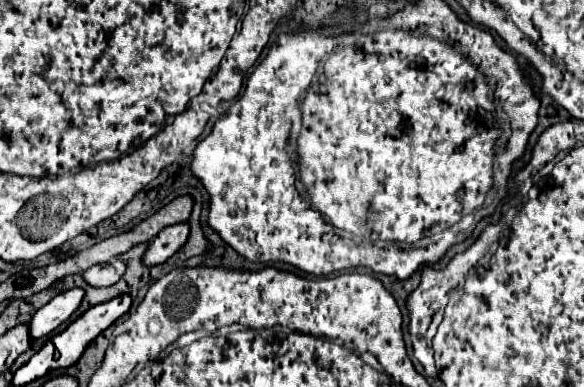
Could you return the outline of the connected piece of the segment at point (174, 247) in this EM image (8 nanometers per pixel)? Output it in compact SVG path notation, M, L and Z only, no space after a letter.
M173 224L171 228L163 228L163 232L159 232L159 236L155 236L153 242L149 242L145 254L143 254L143 264L145 266L157 266L163 264L165 260L169 260L187 240L189 236L189 224Z

